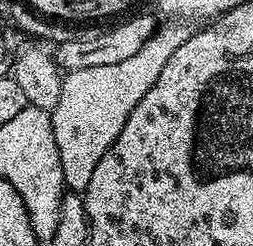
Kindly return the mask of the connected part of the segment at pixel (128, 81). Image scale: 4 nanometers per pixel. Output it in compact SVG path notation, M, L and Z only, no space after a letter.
M168 24L157 27L156 32L144 46L130 58L110 66L93 66L86 69L74 69L64 76L62 95L58 106L51 110L55 141L62 162L62 178L65 189L72 194L82 194L90 184L94 166L110 150L114 138L122 134L130 110L142 102L146 90L158 82L162 66L186 42L190 28L184 24Z

